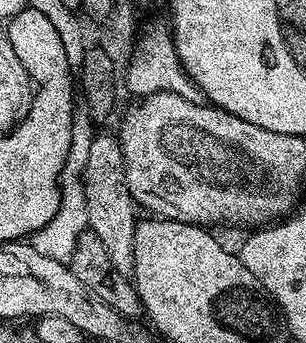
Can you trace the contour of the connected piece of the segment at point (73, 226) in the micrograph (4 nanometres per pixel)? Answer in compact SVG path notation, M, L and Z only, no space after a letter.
M82 101L76 102L73 107L71 123L71 146L68 147L67 159L64 160L63 171L60 173L60 203L50 223L34 232L29 239L35 251L42 253L50 259L68 264L74 254L75 243L79 235L86 232L89 220L86 215L85 184L83 171L86 169L87 153L95 131L95 122L89 113L89 108Z

